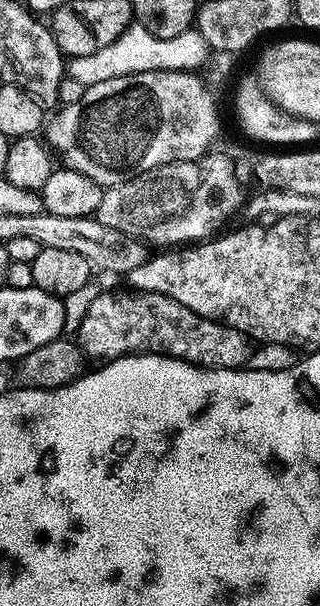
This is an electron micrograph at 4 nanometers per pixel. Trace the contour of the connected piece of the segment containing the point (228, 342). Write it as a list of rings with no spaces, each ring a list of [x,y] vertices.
[[[102,293],[96,298],[94,305],[90,305],[90,313],[86,313],[78,332],[78,346],[89,360],[111,361],[124,355],[168,355],[171,359],[184,359],[202,367],[240,369],[247,364],[250,343],[240,331],[219,321],[202,321],[200,316],[178,305],[167,295],[127,294],[116,297]]]

